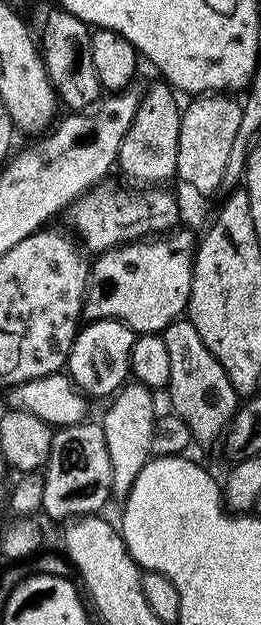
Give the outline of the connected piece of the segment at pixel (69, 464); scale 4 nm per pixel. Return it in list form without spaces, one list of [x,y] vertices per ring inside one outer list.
[[[84,418],[80,424],[67,424],[55,432],[55,437],[49,450],[49,458],[41,469],[44,476],[44,496],[42,515],[52,516],[55,520],[70,521],[80,516],[93,516],[102,513],[111,494],[111,463],[109,450],[105,446],[105,434],[102,423],[90,424],[90,419]]]

